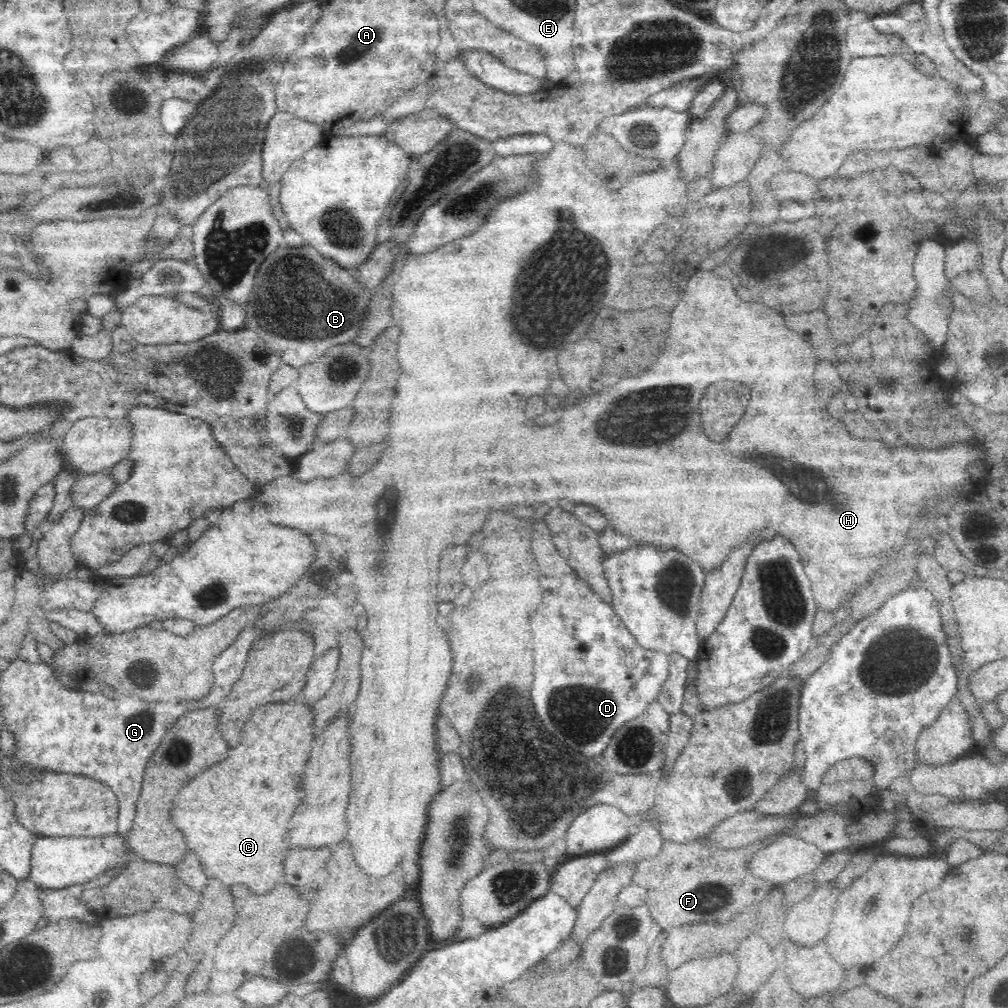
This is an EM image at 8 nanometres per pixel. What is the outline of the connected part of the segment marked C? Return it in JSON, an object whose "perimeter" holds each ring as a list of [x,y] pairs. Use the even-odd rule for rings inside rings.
{"perimeter":[[[270,704],[270,706],[260,706],[248,720],[246,728],[242,730],[242,738],[240,744],[228,752],[228,758],[204,772],[200,772],[198,776],[194,776],[184,788],[182,792],[178,792],[178,796],[172,802],[172,820],[178,826],[178,830],[184,832],[184,842],[188,846],[190,852],[194,852],[200,858],[204,872],[208,878],[218,878],[225,886],[234,886],[234,884],[243,883],[254,892],[254,894],[263,894],[268,892],[278,884],[278,880],[284,876],[284,858],[288,854],[288,844],[286,844],[286,832],[288,832],[288,822],[296,810],[296,806],[300,804],[300,800],[304,798],[304,790],[300,788],[302,784],[302,776],[304,776],[304,766],[308,762],[310,750],[312,750],[312,712],[308,706],[296,706],[296,704]]]}

